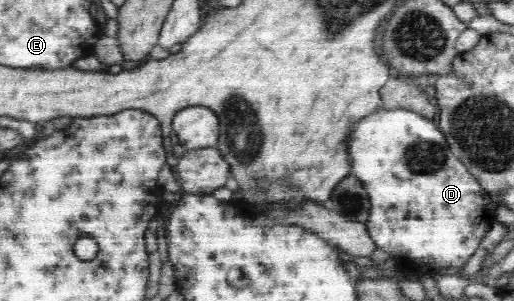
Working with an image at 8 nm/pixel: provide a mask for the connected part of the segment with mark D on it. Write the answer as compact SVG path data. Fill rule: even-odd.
M379 108L377 112L361 118L353 132L351 132L351 142L349 142L349 156L351 156L351 174L355 178L361 181L363 188L367 191L370 198L371 210L369 218L366 220L367 231L375 244L381 250L387 252L396 260L396 270L416 273L417 275L429 275L433 277L435 273L439 272L442 268L455 267L458 269L463 268L467 263L467 260L475 254L475 250L481 239L487 234L491 224L495 222L495 212L497 212L497 204L492 200L492 197L485 192L479 181L475 179L471 173L467 170L467 167L463 164L463 161L457 160L451 152L451 148L447 146L447 140L445 135L439 130L437 122L429 120L420 114L415 114L411 110L403 110L403 108L397 108L397 110L387 110L386 108Z

